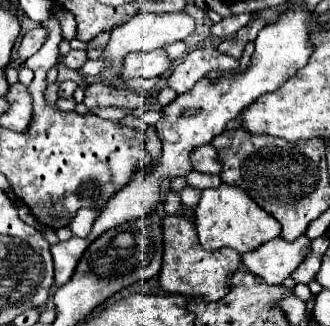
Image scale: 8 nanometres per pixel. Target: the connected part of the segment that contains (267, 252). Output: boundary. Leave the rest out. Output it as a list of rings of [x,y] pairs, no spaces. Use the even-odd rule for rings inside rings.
[[[300,236],[294,242],[284,242],[282,238],[274,238],[272,242],[260,246],[260,250],[244,254],[242,264],[248,272],[262,278],[266,284],[280,284],[306,258],[308,250],[310,250],[310,240],[306,236]]]

